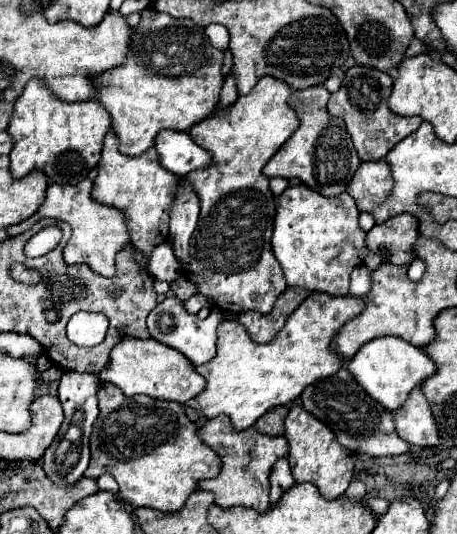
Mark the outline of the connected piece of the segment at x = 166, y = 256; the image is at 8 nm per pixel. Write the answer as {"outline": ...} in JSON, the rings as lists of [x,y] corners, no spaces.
{"outline":[[[169,243],[159,245],[151,253],[149,263],[147,263],[147,271],[151,273],[151,277],[157,279],[157,281],[167,281],[167,283],[171,283],[171,281],[175,281],[179,277],[179,269],[181,267],[179,267],[177,257],[175,257]]]}

